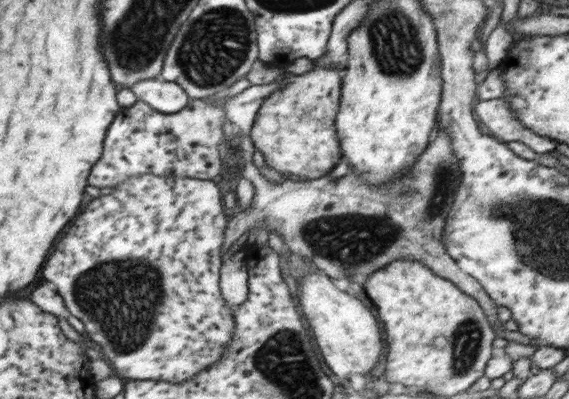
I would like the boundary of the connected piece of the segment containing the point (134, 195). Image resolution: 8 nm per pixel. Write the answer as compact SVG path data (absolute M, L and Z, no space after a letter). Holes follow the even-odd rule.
M140 174L139 176L130 176L125 182L114 187L113 192L107 195L101 195L94 198L93 202L83 210L83 216L79 214L65 236L57 240L53 254L49 256L45 268L43 268L43 278L45 281L55 284L55 290L61 294L65 306L70 314L79 318L83 322L84 331L99 346L103 357L109 364L115 368L117 376L126 381L152 380L180 382L193 378L198 372L207 370L211 364L215 364L225 354L226 346L232 341L235 321L234 312L225 304L221 290L219 290L219 270L221 270L221 246L225 238L225 226L227 218L223 212L224 201L221 202L222 191L212 180L203 180L197 178L179 178L178 176L159 176L157 174ZM153 318L163 318L159 324L153 324Z

